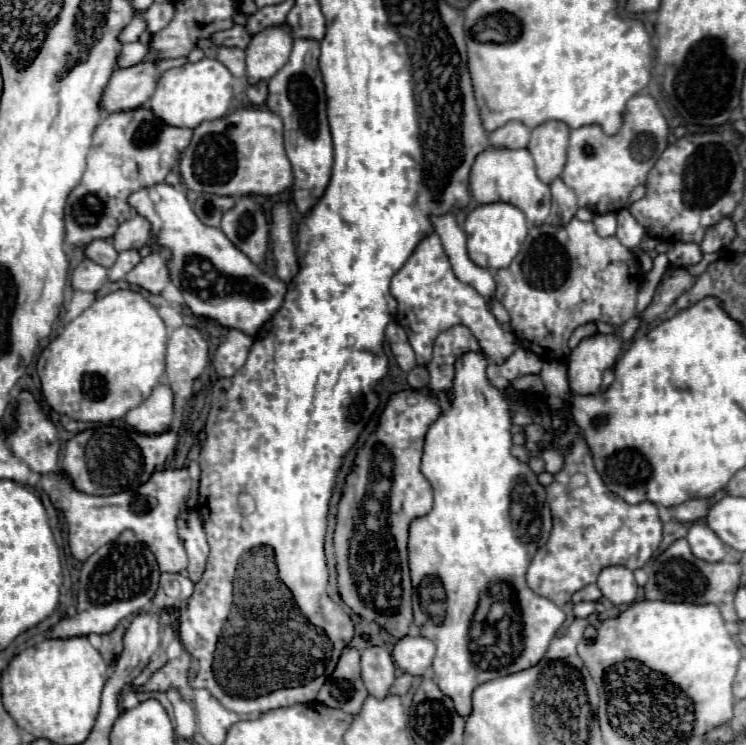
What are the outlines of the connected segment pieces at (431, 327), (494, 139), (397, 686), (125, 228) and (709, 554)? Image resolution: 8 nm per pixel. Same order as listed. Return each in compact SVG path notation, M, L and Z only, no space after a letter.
M436 232L424 236L412 256L406 260L406 264L394 274L390 282L390 294L398 302L398 322L408 334L408 342L416 352L418 366L426 366L430 362L436 336L452 326L470 328L470 332L494 364L504 364L504 360L512 356L512 352L518 348L516 336L496 322L482 296L478 296L474 288L462 284L452 274L448 256Z
M508 122L502 128L496 128L488 134L488 140L494 148L526 148L530 140L530 128L522 122Z
M402 672L396 680L394 680L394 684L392 684L392 688L390 688L390 694L398 694L398 696L404 696L408 690L410 690L410 684L412 684L412 676L410 674L406 674L406 672Z
M136 214L134 218L130 218L118 226L118 232L114 234L112 244L114 244L114 248L118 248L118 252L140 250L144 244L150 242L150 238L152 238L150 222L144 216Z
M694 522L688 530L686 540L696 558L706 560L706 562L724 560L726 552L724 552L722 540L718 540L718 536L714 536L714 532L710 532L710 528L704 522Z

